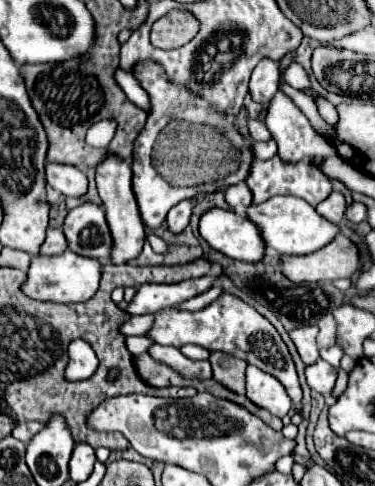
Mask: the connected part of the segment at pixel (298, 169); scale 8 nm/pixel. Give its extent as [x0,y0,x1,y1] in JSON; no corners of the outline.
[245,157,331,205]

